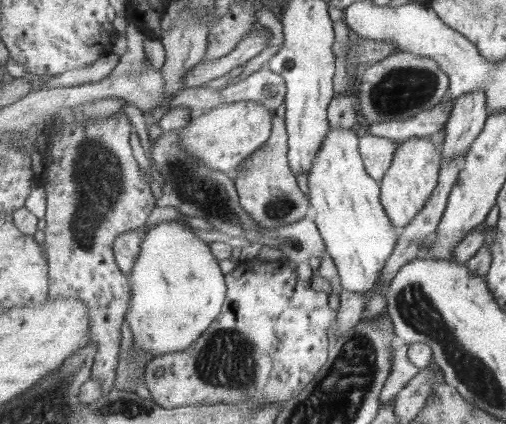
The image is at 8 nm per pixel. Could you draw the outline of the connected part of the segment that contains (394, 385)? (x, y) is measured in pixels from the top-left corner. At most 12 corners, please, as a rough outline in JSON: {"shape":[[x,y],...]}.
{"shape":[[407,344],[393,351],[393,371],[378,396],[381,406],[422,370],[409,359]]}

